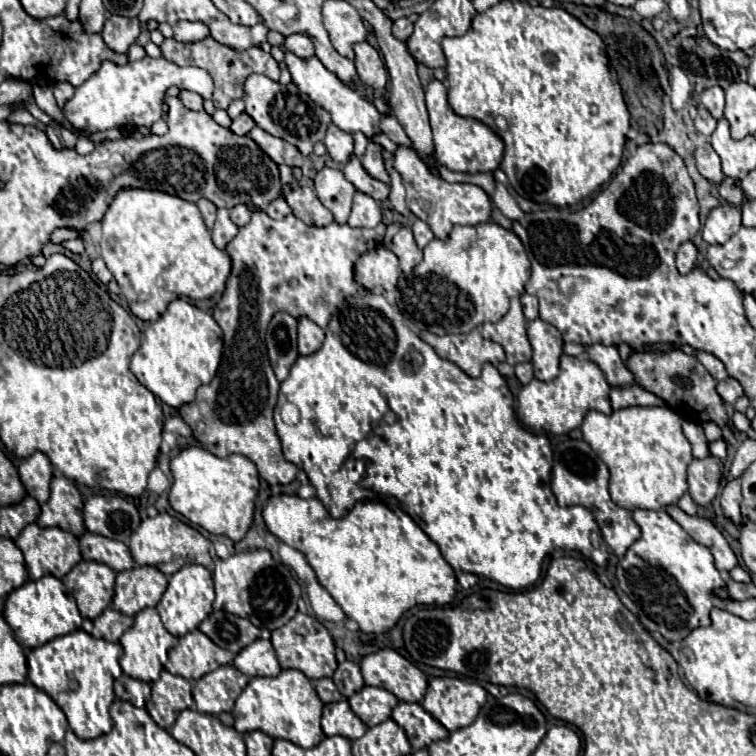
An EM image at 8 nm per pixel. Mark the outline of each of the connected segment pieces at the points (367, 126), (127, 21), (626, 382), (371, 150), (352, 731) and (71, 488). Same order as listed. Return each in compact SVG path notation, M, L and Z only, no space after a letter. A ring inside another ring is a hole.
M284 52L284 60L286 60L286 66L288 66L288 70L290 70L290 74L292 74L292 82L298 86L298 90L302 90L304 94L308 94L316 104L320 104L324 110L328 110L330 112L330 116L332 116L332 122L340 128L340 130L344 130L344 132L350 132L350 134L354 134L354 132L364 132L368 138L372 136L372 134L376 134L376 132L380 132L378 130L378 120L382 118L382 114L374 108L374 104L370 102L370 98L374 96L374 92L372 92L372 88L368 88L368 86L362 86L360 90L354 90L354 88L350 88L350 86L344 86L332 72L328 72L324 66L322 66L322 62L316 58L316 56L312 56L312 58L300 58L300 56L296 56L296 54L292 54L292 52Z
M112 16L106 20L102 30L102 40L112 48L112 52L126 54L126 50L136 42L140 34L140 22L138 18L124 18L124 16ZM120 26L130 26L130 34L124 32Z
M590 344L590 346L586 346L586 354L604 372L610 386L630 386L630 384L634 384L634 378L632 378L630 370L622 364L616 346Z
M370 142L368 148L366 148L366 152L364 152L364 156L360 158L360 162L362 162L364 170L366 170L372 178L376 178L376 180L380 180L380 182L384 182L384 184L390 184L390 176L388 176L386 168L384 168L382 154L380 154L380 146L378 146L378 144Z
M338 700L324 706L322 714L322 730L326 736L344 736L348 740L356 740L366 732L364 722L352 712L348 700Z
M56 474L50 484L50 498L42 506L42 514L38 518L40 526L56 526L74 536L84 534L82 520L82 496L72 480L62 474Z

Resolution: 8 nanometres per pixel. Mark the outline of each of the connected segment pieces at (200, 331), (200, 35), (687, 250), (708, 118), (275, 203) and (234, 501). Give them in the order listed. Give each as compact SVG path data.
M174 300L162 318L144 332L140 350L132 356L130 370L156 398L172 408L182 408L196 398L196 388L212 382L222 358L222 330L210 312L184 300Z
M178 22L172 26L172 30L174 30L174 38L178 42L184 42L184 44L200 42L200 40L210 36L208 26L200 24L200 22Z
M684 242L680 246L680 250L676 252L676 266L678 266L678 272L680 274L686 274L690 272L694 266L696 266L696 256L698 256L698 250L692 242Z
M698 106L698 116L694 118L694 126L700 134L710 136L716 130L716 120L712 118L712 114L704 106Z
M284 198L272 200L272 204L268 204L268 208L266 208L266 214L268 214L270 218L274 218L274 220L280 220L280 218L288 216L290 212L292 212L292 210L290 210L290 206L286 204Z
M186 448L172 462L170 472L174 476L170 488L170 506L188 518L192 524L202 526L210 534L226 536L232 542L240 542L252 526L256 496L260 490L258 470L242 454L216 458L204 448Z

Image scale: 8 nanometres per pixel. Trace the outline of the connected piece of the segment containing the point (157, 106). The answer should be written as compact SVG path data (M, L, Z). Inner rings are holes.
M142 58L138 62L128 62L116 66L104 62L100 70L76 88L68 104L62 106L62 114L74 128L88 128L92 132L124 128L128 126L152 126L162 118L162 100L168 88L186 88L198 92L202 98L212 96L212 78L208 72L196 66L178 66L164 58Z

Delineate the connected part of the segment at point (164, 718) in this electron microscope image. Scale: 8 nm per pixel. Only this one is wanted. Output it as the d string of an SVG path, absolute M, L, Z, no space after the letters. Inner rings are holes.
M163 670L160 678L152 684L152 698L146 704L146 710L156 724L170 728L178 712L192 708L192 686L190 681L174 676Z

